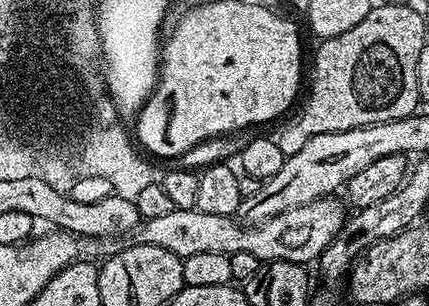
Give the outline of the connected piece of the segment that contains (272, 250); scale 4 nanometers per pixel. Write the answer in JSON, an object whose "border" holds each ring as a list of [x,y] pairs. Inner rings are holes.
{"border":[[[340,199],[316,200],[307,206],[275,214],[266,220],[258,220],[246,226],[232,216],[223,214],[203,214],[195,208],[173,208],[171,214],[159,218],[141,220],[132,232],[128,233],[129,244],[163,246],[171,254],[179,257],[191,254],[255,254],[263,262],[286,260],[292,264],[309,266],[327,250],[330,242],[339,234],[347,219],[347,208]]]}

